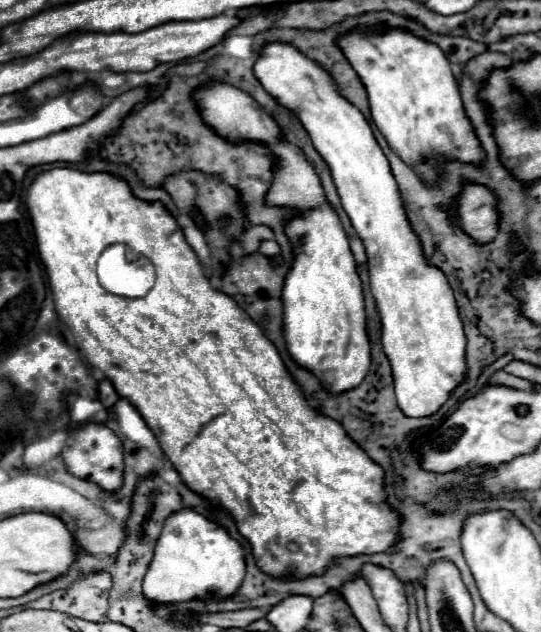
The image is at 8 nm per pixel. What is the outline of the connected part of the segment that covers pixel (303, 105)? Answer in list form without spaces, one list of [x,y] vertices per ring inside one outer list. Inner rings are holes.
[[[267,42],[261,48],[261,54],[253,66],[255,78],[261,82],[265,92],[283,108],[299,118],[303,128],[307,130],[315,150],[327,162],[333,182],[337,186],[337,194],[341,198],[341,206],[347,212],[353,228],[357,230],[359,238],[365,244],[367,258],[369,258],[369,274],[371,274],[371,288],[373,298],[381,318],[381,344],[385,356],[391,364],[395,396],[401,412],[409,418],[429,418],[437,414],[451,398],[457,386],[467,382],[467,338],[463,332],[463,324],[457,312],[457,304],[451,292],[451,286],[441,270],[427,264],[419,238],[413,234],[405,210],[401,204],[399,188],[391,174],[389,162],[381,152],[369,122],[365,116],[339,94],[337,86],[333,86],[333,78],[317,66],[311,58],[301,54],[295,46],[285,42]]]

